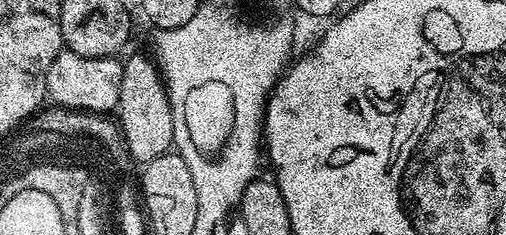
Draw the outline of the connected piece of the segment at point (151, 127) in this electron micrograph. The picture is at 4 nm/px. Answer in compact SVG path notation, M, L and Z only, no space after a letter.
M150 54L131 55L122 60L121 97L117 108L117 126L124 141L131 147L140 159L153 161L153 157L161 157L172 150L173 113L171 102L167 96L167 85L157 66L156 60Z

